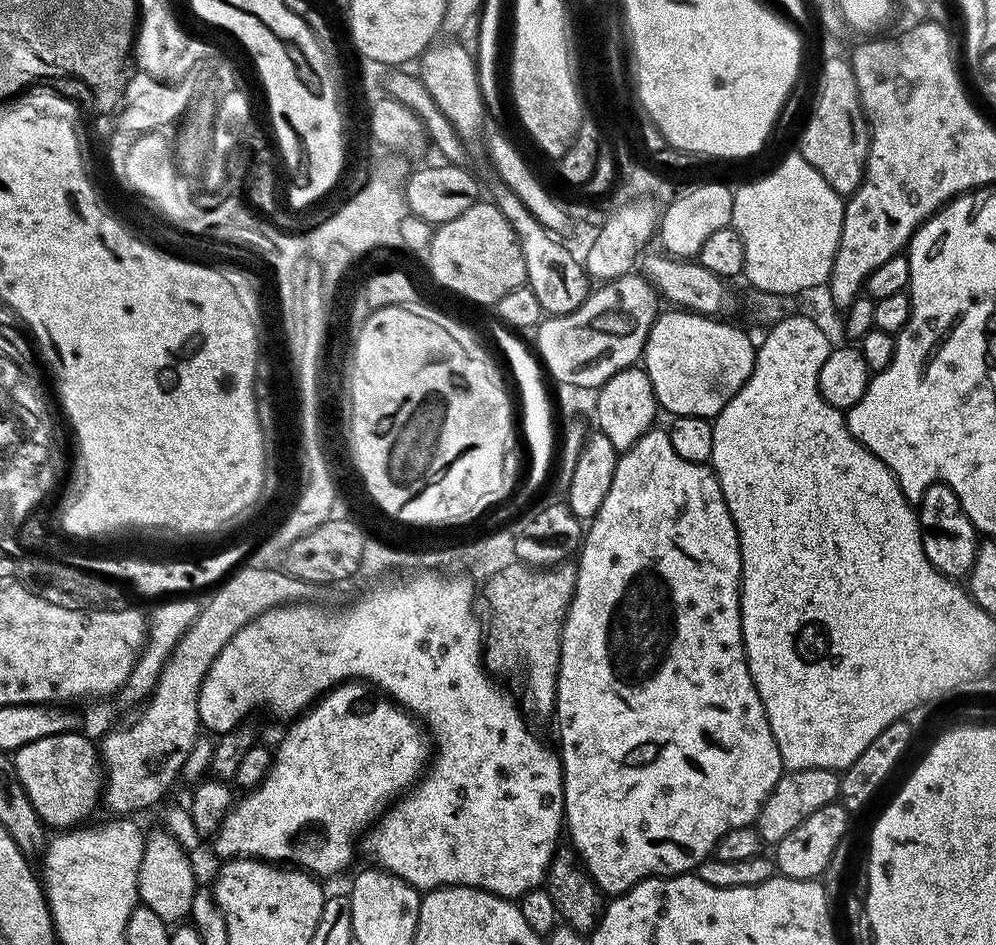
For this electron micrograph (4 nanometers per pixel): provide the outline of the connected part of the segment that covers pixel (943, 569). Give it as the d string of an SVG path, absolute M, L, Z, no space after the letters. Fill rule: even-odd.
M931 484L918 502L918 515L922 550L926 550L926 558L930 558L930 566L934 566L934 570L938 570L943 576L967 577L974 566L978 533L970 522L966 510L962 510L962 502L958 502L958 494L954 494L954 490L950 490L950 486L945 484Z

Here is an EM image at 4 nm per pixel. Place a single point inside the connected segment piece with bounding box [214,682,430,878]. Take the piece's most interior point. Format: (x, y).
(343, 762)

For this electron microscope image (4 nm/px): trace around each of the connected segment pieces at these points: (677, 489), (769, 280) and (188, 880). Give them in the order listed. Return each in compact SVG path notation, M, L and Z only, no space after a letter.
M654 426L634 446L623 453L616 461L614 470L614 482L610 482L610 490L606 490L606 499L598 514L593 516L582 536L582 543L578 549L576 565L576 592L568 607L568 616L564 619L564 629L560 639L560 673L556 683L556 710L554 720L560 723L560 748L558 755L564 769L564 818L566 821L566 836L569 836L571 847L575 848L577 856L584 869L590 874L590 878L600 887L601 892L609 897L620 896L628 892L634 885L643 880L649 880L651 876L683 876L691 873L703 860L709 859L716 851L716 843L731 828L746 828L755 821L760 808L766 802L766 798L774 790L778 778L783 776L786 769L782 762L782 754L778 754L778 742L774 742L774 734L770 730L770 722L766 718L766 710L762 706L762 698L758 698L758 690L750 678L748 659L744 653L744 635L740 625L740 539L738 530L734 526L734 518L726 506L726 498L720 489L720 483L715 472L708 464L695 464L686 462L686 458L678 458L674 446L670 446L670 438L663 427Z
M798 154L788 156L769 176L764 176L761 180L752 180L749 184L744 184L739 189L738 187L732 193L732 222L731 227L740 235L742 246L745 250L745 260L743 275L748 276L748 284L753 288L762 291L770 291L774 294L790 295L803 294L811 288L827 285L832 267L834 266L834 258L838 250L838 242L842 238L842 222L844 221L844 206L845 201L835 192L830 186L830 182L826 182L826 178L822 178L822 174L818 174L818 170L814 170L814 166L810 166L810 162L806 162L806 158L802 158Z
M159 828L145 835L142 865L139 866L138 872L139 901L143 907L154 911L154 914L169 924L179 923L180 918L185 919L191 913L193 894L198 887L198 881L194 878L194 870L189 859L191 860L191 857L167 829Z

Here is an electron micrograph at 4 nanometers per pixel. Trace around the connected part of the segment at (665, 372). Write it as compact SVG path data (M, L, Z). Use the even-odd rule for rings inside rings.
M683 310L661 311L652 324L650 334L646 338L646 346L642 357L642 367L647 372L654 386L656 403L661 409L677 416L706 416L715 418L742 390L742 386L750 378L756 361L757 345L740 328L732 324L723 324L723 319L702 316L698 312Z

